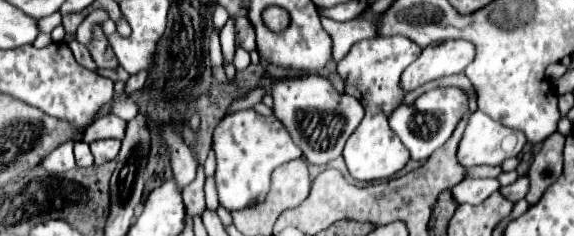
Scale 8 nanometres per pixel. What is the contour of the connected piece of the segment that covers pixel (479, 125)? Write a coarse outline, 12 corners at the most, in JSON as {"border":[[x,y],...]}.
{"border":[[477,109],[457,157],[465,167],[501,165],[527,137]]}

